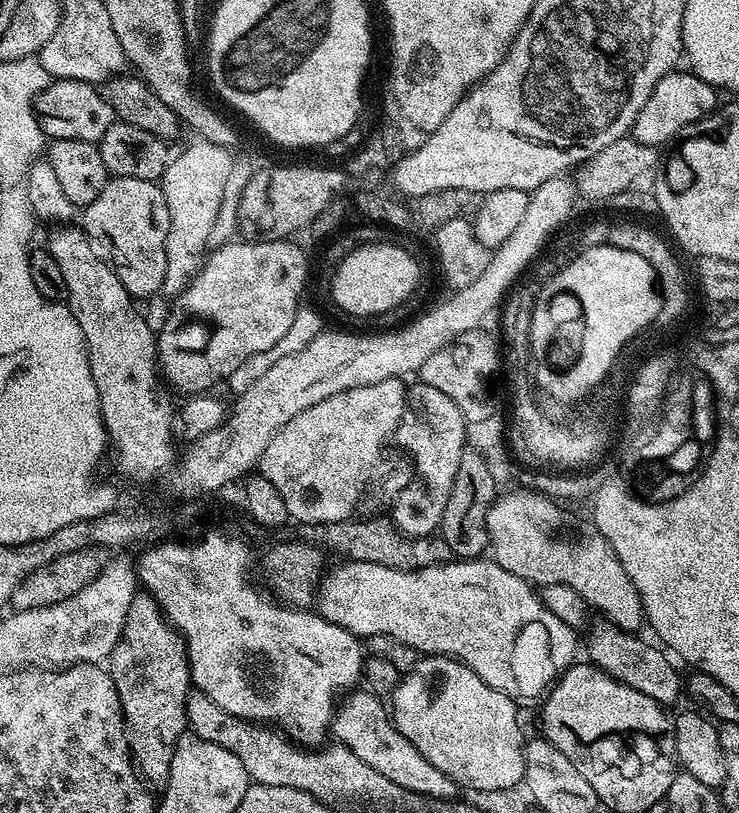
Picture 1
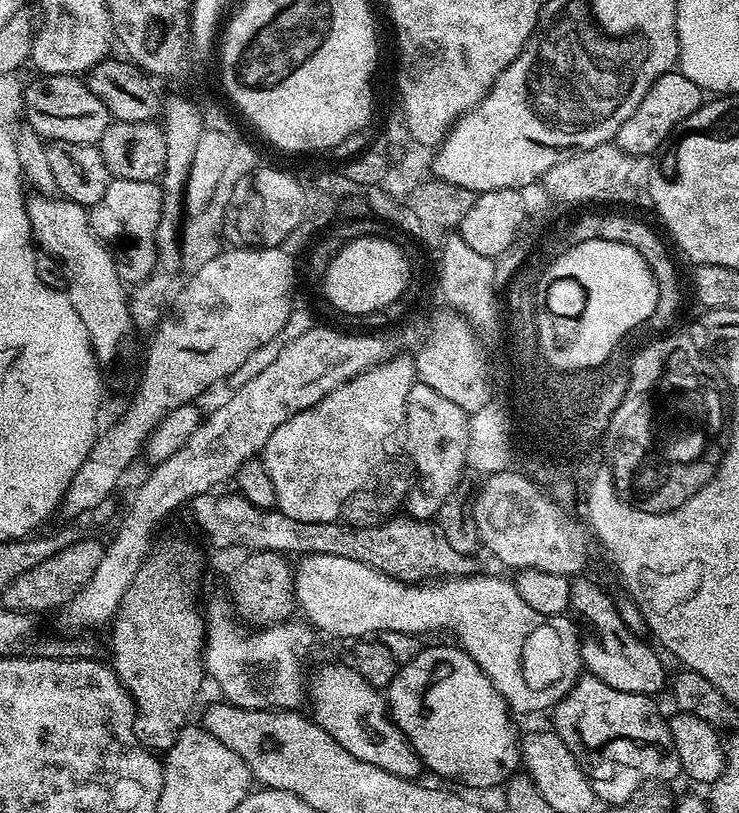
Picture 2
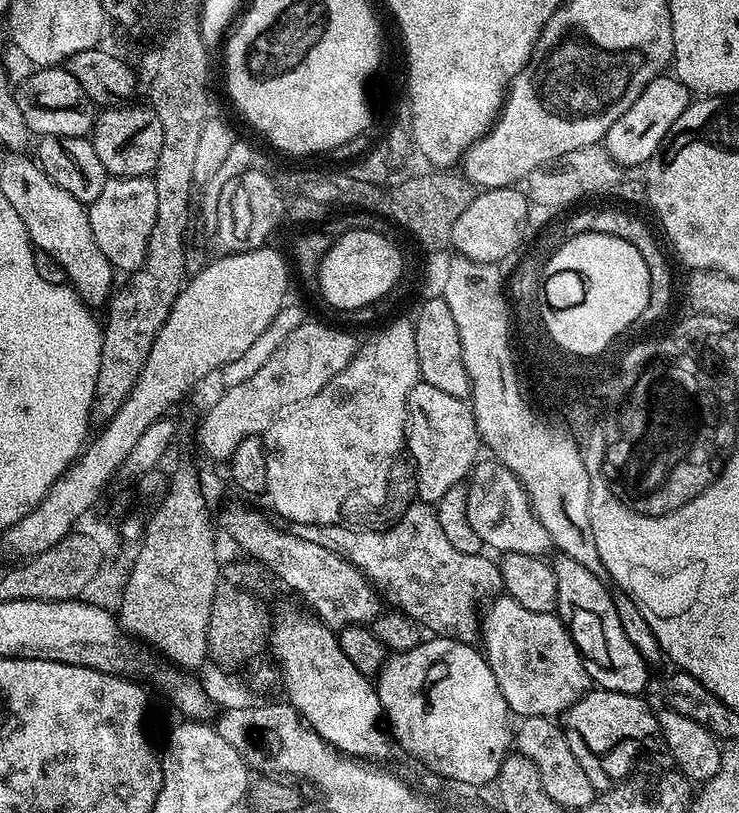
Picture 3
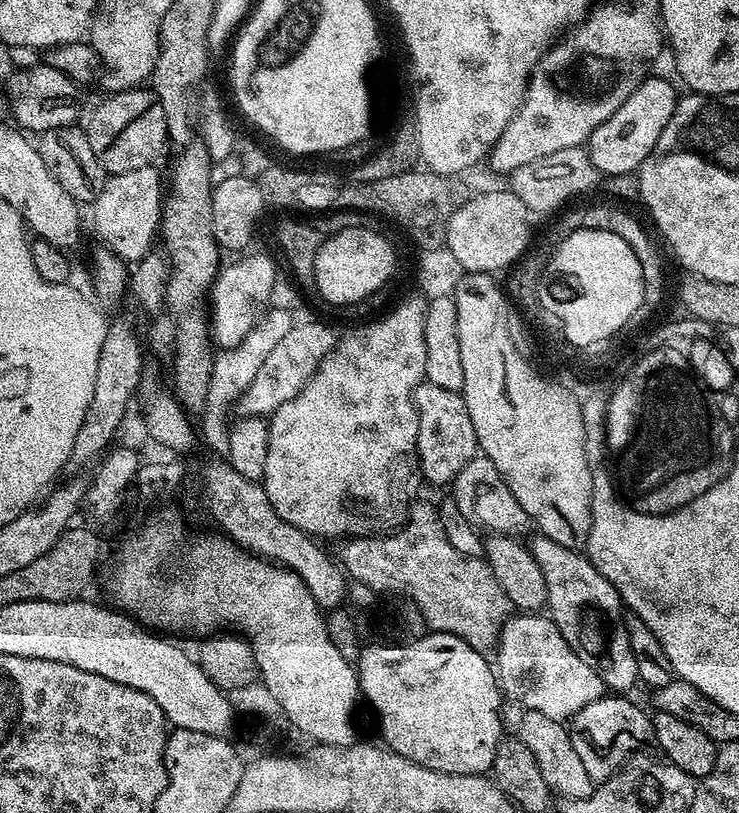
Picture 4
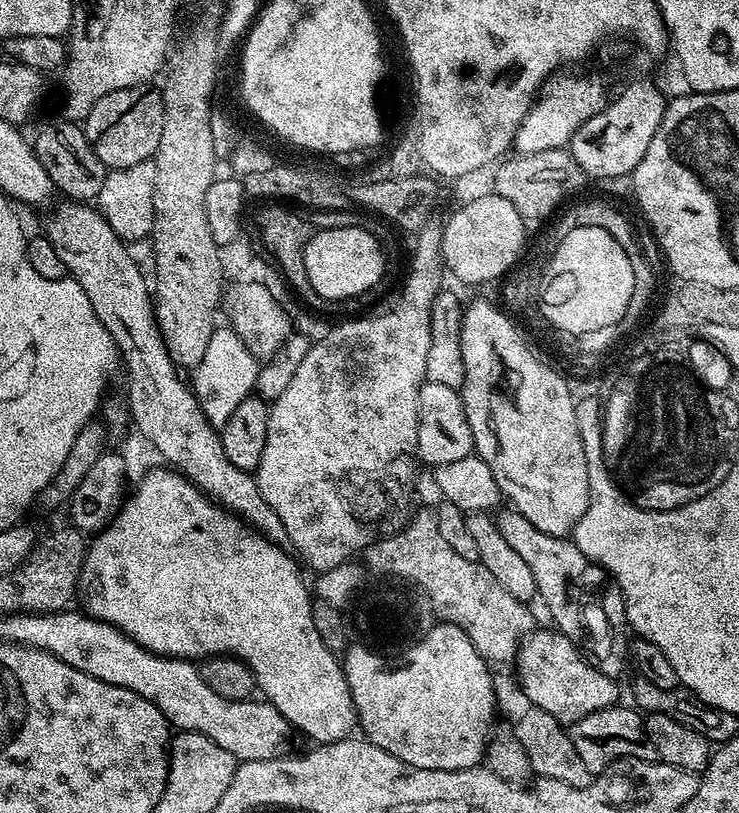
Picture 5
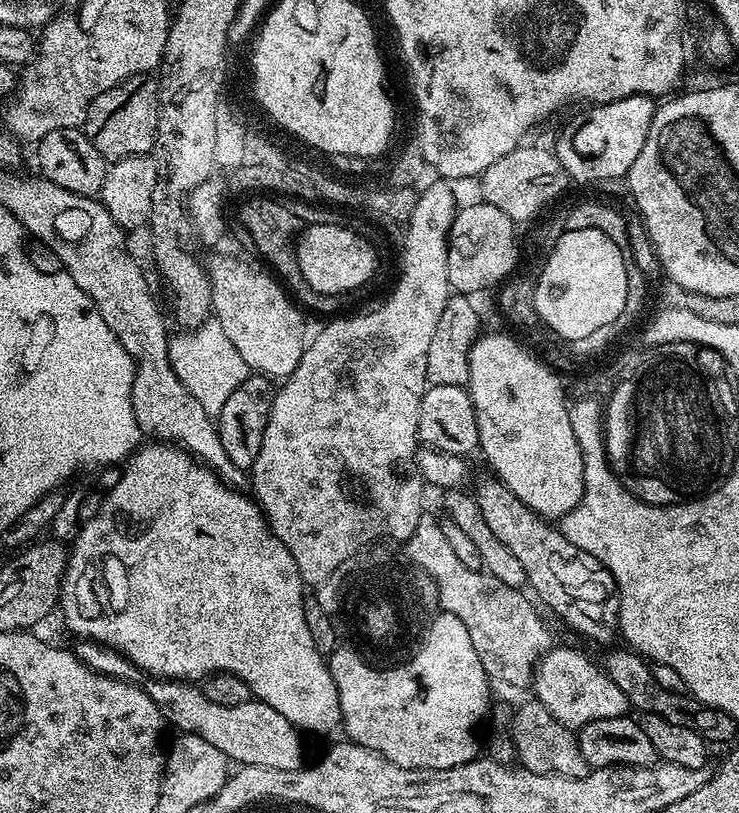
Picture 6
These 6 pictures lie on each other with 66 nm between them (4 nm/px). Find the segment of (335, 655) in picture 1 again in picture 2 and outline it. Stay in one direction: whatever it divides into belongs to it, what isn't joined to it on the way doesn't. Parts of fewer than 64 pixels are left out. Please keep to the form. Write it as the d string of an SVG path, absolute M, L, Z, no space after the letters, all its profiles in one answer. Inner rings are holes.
M223 595L215 596L206 608L204 671L220 687L221 697L239 708L299 709L306 700L304 655L318 639L317 633L304 622L281 622L253 630L241 623Z

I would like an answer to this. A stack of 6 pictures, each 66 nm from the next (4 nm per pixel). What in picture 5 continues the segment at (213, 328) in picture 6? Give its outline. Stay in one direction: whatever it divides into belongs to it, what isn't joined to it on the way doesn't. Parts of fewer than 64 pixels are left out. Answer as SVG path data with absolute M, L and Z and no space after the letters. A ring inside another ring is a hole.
M217 327L215 334L210 338L210 346L206 346L206 354L202 354L202 362L198 362L198 366L191 373L192 380L190 376L190 387L195 392L206 418L217 430L224 428L226 422L230 422L230 414L234 414L238 402L253 395L261 367L261 361L244 345L242 338L238 338L238 334L232 331L231 327Z

